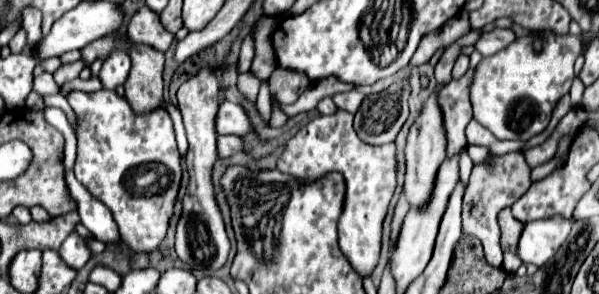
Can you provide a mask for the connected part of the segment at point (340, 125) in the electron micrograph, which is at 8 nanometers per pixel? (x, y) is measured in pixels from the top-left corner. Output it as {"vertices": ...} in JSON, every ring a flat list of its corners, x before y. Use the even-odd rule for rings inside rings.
{"vertices":[[338,109,332,115,318,115,306,123,284,145,276,169,302,183,312,183,312,179,320,179,330,171,340,171,346,177,348,189,344,211,338,219,338,245,360,277,372,275,380,259,382,223,396,189,396,143,374,147,360,141,352,127,352,113]]}

